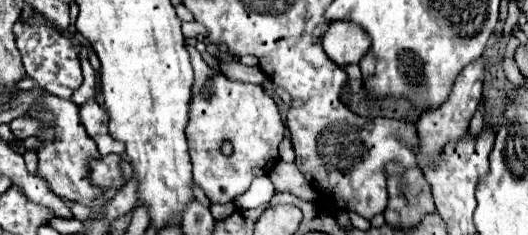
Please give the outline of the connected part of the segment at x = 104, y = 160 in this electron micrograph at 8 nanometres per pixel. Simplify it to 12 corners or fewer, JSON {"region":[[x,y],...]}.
{"region":[[114,153],[88,159],[90,183],[100,189],[122,187]]}

